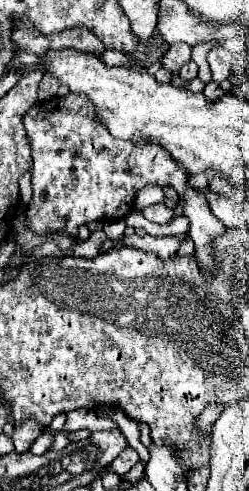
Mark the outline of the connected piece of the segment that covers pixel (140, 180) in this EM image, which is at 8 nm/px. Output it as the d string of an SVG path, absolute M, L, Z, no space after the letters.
M69 94L65 98L51 98L35 106L23 118L27 140L31 144L31 182L33 198L27 206L27 226L33 234L45 236L49 232L65 232L77 238L79 226L87 226L95 220L121 220L131 214L135 194L147 184L173 186L181 200L185 200L185 216L191 220L189 236L195 242L195 256L201 270L211 270L211 248L215 234L225 228L213 212L207 200L187 186L187 174L175 166L169 152L153 142L117 140L95 118L95 106L81 94Z

